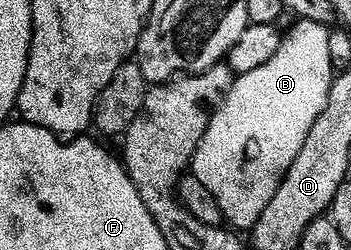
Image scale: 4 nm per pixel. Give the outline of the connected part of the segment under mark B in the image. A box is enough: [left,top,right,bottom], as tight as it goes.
[192,18,333,231]

